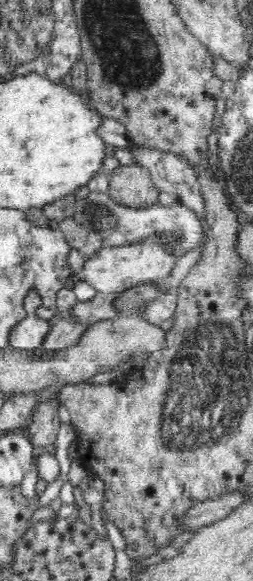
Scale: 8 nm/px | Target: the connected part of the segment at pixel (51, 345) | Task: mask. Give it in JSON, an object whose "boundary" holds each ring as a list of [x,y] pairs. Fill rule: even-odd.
{"boundary":[[[69,319],[56,321],[48,329],[43,343],[39,348],[34,349],[34,353],[51,353],[73,345],[87,326],[88,324],[80,324]]]}

